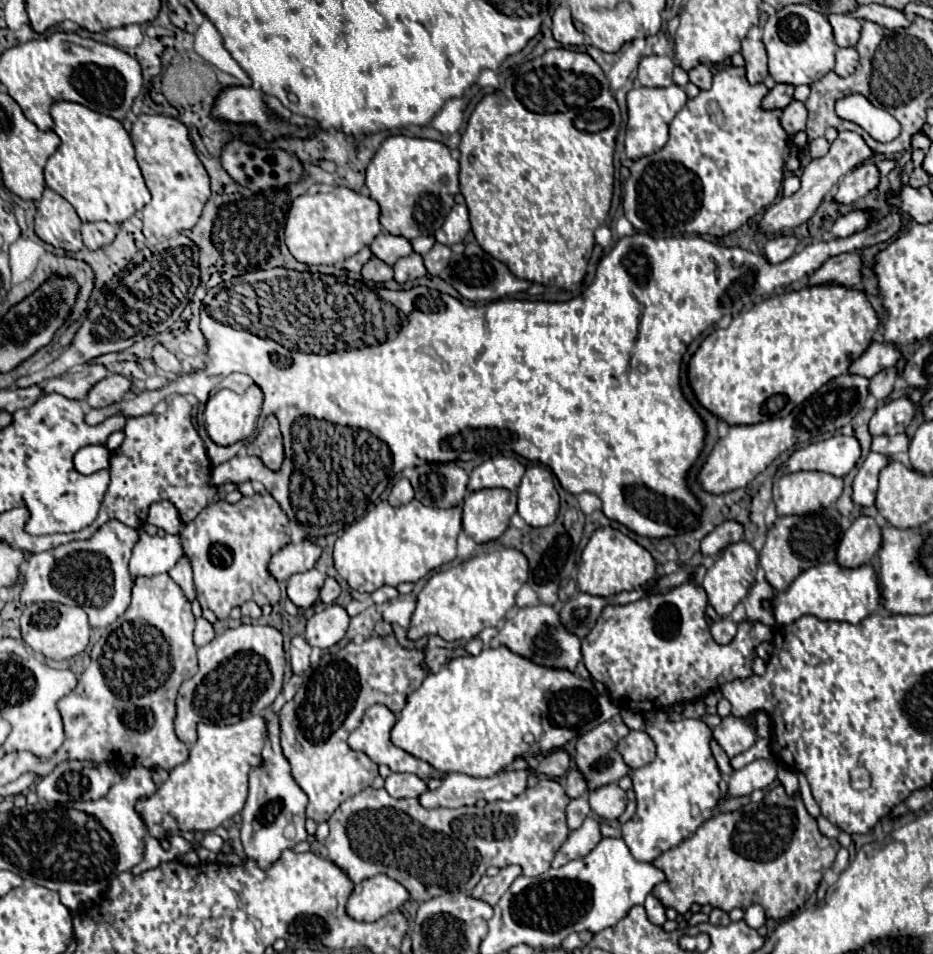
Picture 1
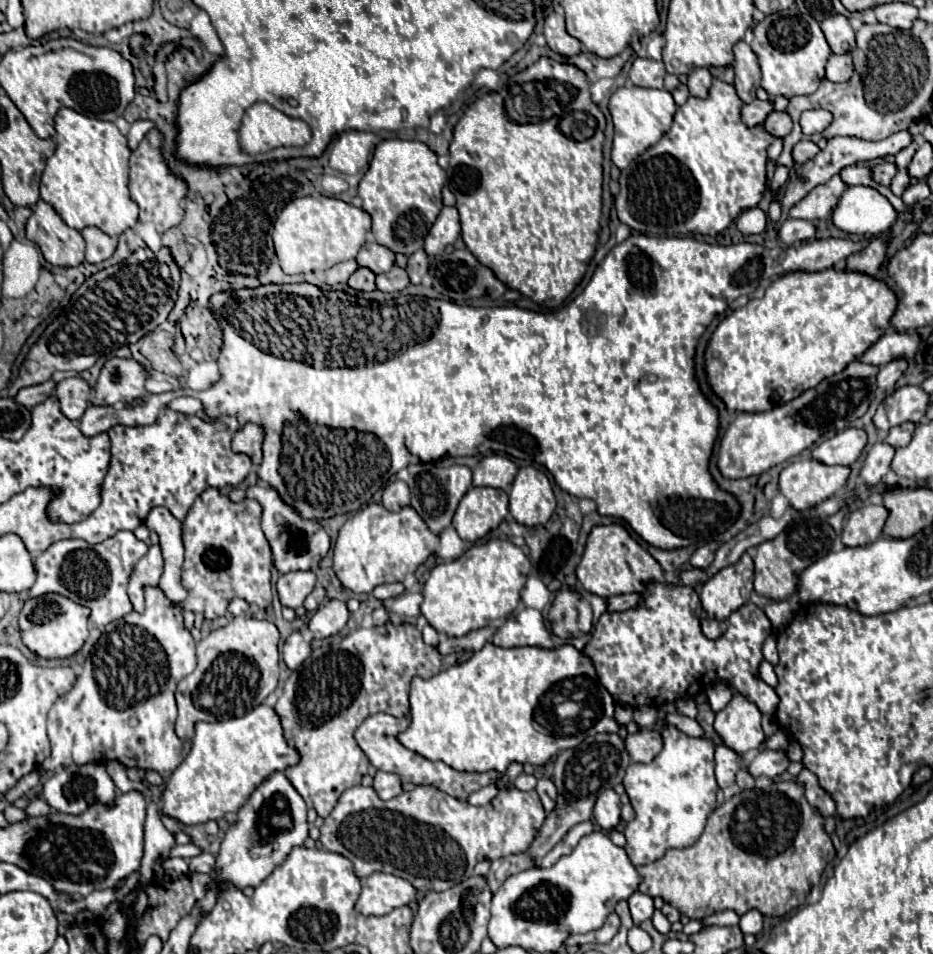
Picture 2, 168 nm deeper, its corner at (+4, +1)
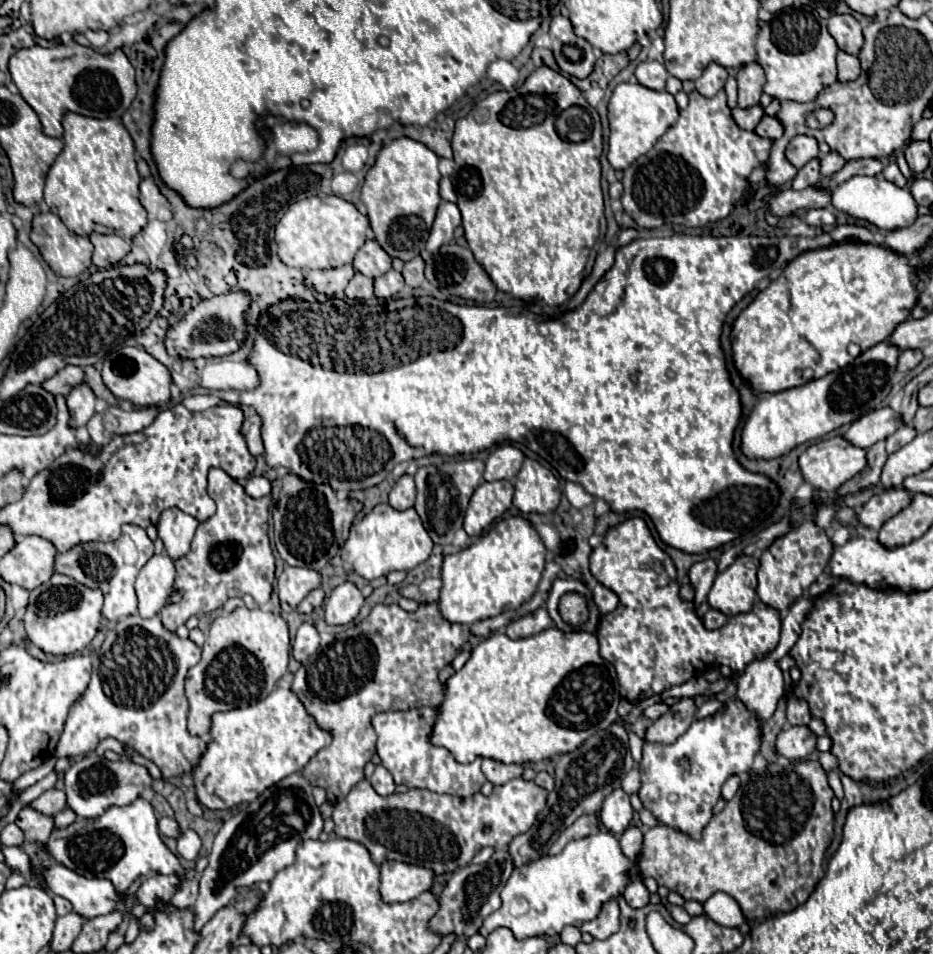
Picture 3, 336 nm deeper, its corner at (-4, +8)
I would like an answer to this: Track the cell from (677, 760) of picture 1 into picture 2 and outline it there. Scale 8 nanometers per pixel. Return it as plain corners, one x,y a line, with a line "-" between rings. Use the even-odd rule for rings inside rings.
672,725
664,727
662,737
664,749
652,763
632,763
624,777
624,789
636,811
634,821
624,831
628,841
626,853
634,867
658,861
668,849
694,845
716,807
714,741
708,737
688,737

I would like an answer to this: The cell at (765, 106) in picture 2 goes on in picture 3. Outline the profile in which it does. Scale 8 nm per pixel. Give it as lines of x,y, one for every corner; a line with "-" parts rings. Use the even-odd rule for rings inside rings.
760,104
752,106
752,108
732,108
732,116
736,118
736,124
744,130
754,130
760,122
760,118
764,116
764,108

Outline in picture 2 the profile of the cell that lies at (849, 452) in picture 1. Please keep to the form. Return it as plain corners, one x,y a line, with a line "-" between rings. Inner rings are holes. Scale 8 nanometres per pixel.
850,427
832,439
820,443
814,451
812,457
826,463
826,465
852,465
862,449
866,447
866,431

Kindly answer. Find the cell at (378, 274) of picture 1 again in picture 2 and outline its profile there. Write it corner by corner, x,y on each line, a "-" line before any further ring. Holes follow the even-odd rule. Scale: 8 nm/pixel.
360,267
360,269
356,269
356,271
350,275
348,285
350,285
352,289
356,289
356,291
374,291
374,289
376,289
374,279
376,279
376,275
374,275
370,269

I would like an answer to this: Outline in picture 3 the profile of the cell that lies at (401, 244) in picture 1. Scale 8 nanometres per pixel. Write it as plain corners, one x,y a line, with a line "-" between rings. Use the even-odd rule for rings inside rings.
366,240
366,244
356,252
354,268
368,278
378,278
392,268
392,258
376,240

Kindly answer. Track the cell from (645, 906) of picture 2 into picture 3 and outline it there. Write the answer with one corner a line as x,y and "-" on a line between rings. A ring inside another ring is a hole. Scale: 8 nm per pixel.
636,878
632,884
628,884
626,902
632,908
644,908
646,904
650,904
650,892
648,892
648,888
644,886
644,882
640,878

